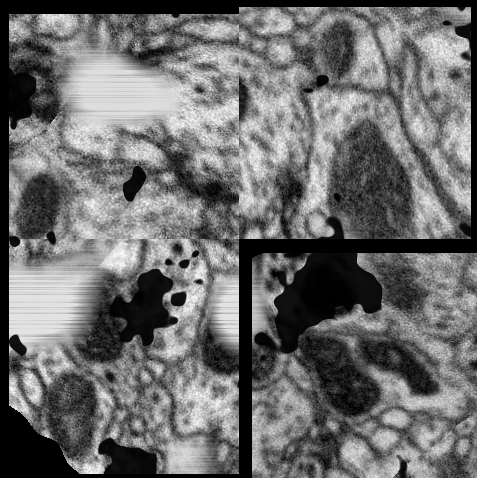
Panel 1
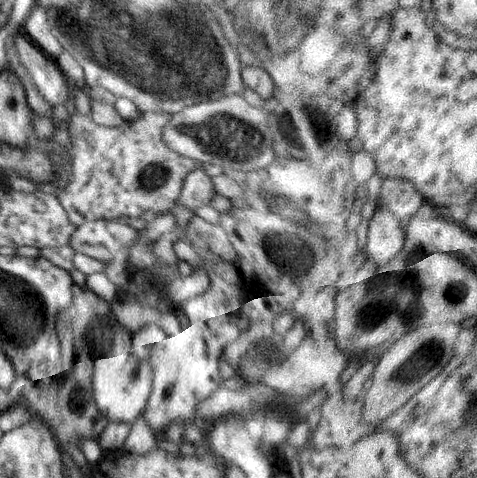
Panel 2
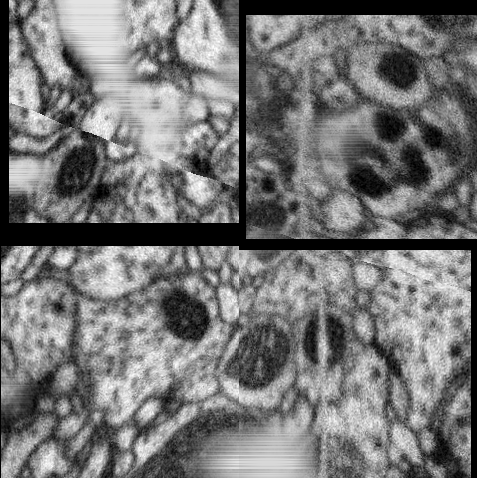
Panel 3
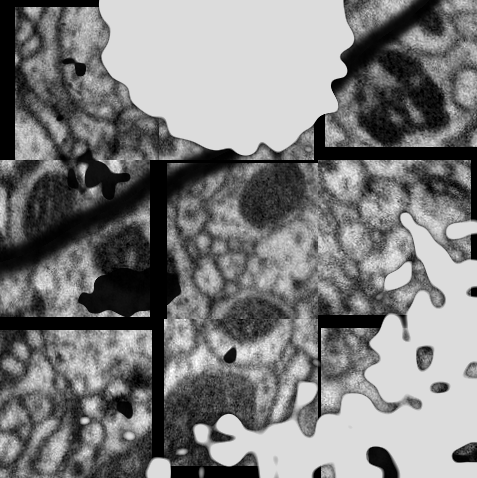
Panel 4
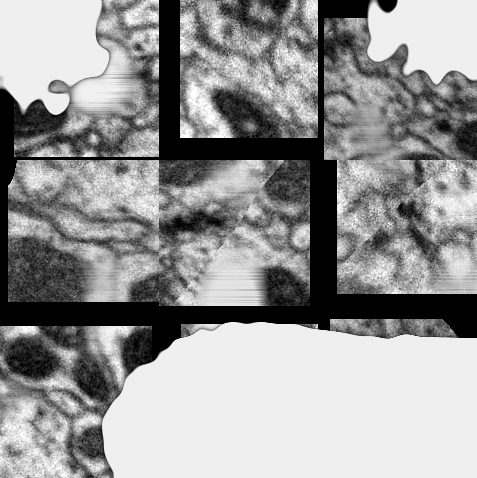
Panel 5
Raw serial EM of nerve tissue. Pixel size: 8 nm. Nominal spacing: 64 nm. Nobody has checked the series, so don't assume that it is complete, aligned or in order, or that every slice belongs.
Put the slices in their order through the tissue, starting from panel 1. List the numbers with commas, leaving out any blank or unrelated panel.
1, 5, 4, 3, 2

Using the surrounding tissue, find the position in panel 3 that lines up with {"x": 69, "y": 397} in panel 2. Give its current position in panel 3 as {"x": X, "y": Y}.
{"x": 82, "y": 141}

